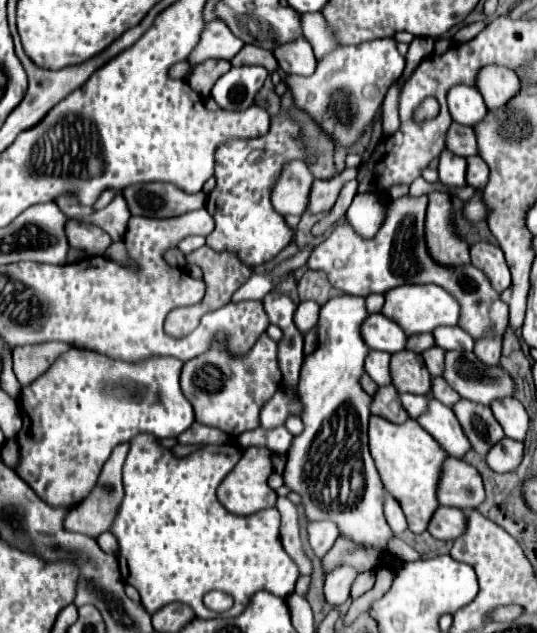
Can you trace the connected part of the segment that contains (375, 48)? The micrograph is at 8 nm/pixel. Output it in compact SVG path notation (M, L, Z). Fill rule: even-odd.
M394 38L362 42L358 46L342 46L316 66L312 78L288 76L294 104L312 114L312 118L336 140L336 144L354 144L364 128L372 124L388 88L402 76L406 66Z

